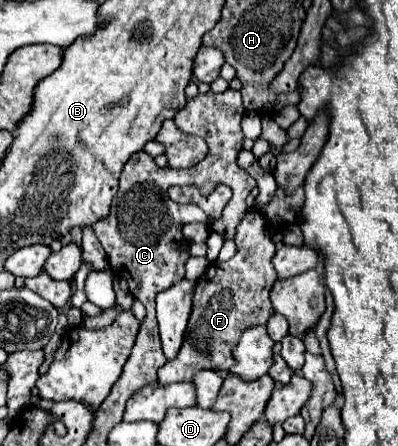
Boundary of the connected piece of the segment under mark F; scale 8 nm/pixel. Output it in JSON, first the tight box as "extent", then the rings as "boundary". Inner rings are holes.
{"extent":[157,211,277,385],"boundary":[[[247,211],[245,213],[241,225],[237,227],[235,241],[237,241],[239,253],[235,257],[231,257],[229,261],[213,261],[209,265],[209,271],[205,271],[197,279],[195,295],[193,295],[193,311],[191,311],[189,325],[187,325],[187,331],[185,331],[183,347],[181,347],[179,355],[175,357],[175,361],[165,363],[157,371],[157,379],[159,379],[161,385],[171,385],[171,383],[177,383],[177,381],[191,381],[193,373],[199,373],[203,369],[215,369],[215,371],[227,373],[231,369],[231,365],[235,365],[233,349],[239,343],[241,333],[251,325],[265,325],[269,321],[269,317],[273,315],[269,291],[271,291],[271,287],[277,279],[277,273],[271,265],[271,257],[275,255],[275,245],[269,237],[267,223],[259,211]]]}

